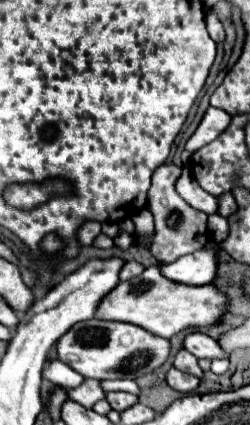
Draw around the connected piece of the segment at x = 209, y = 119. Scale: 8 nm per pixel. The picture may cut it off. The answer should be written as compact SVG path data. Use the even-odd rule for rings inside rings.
M208 108L200 126L196 128L196 132L190 136L190 140L186 142L186 150L188 152L196 152L198 148L210 144L214 138L218 138L232 122L232 116L224 110L216 110L216 108Z

